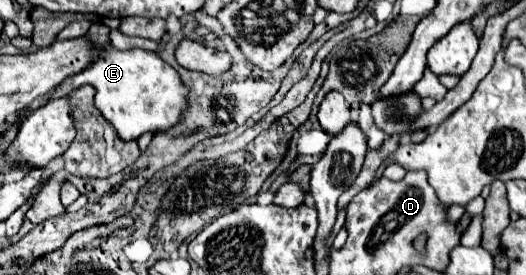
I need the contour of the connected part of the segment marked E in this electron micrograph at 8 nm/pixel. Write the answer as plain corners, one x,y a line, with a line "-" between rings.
106,47
84,71
62,83
56,93
58,97
64,97
68,91
84,83
96,89
96,109
116,127
118,137
124,141
138,139
146,131
156,133
176,125
186,103
186,87
182,85
180,75
168,63
164,63
158,53
146,49
118,51
114,47

